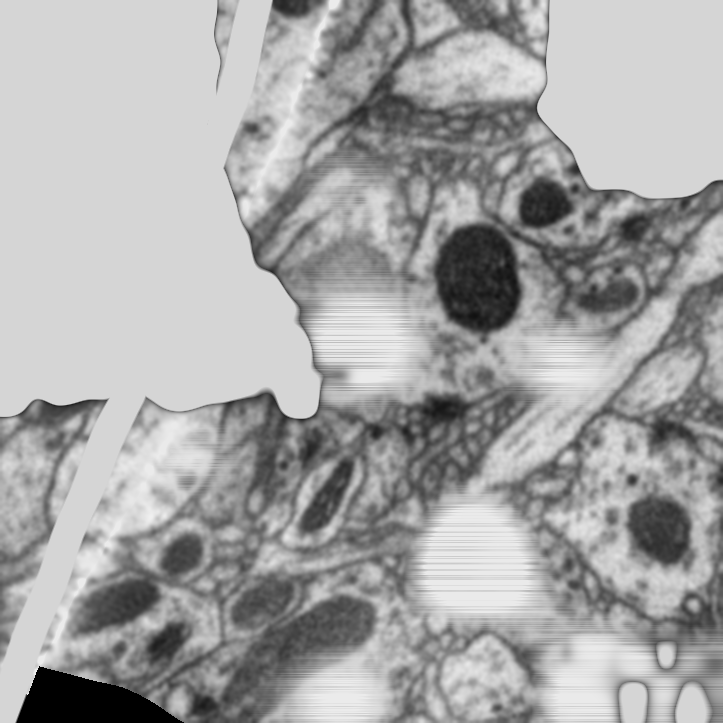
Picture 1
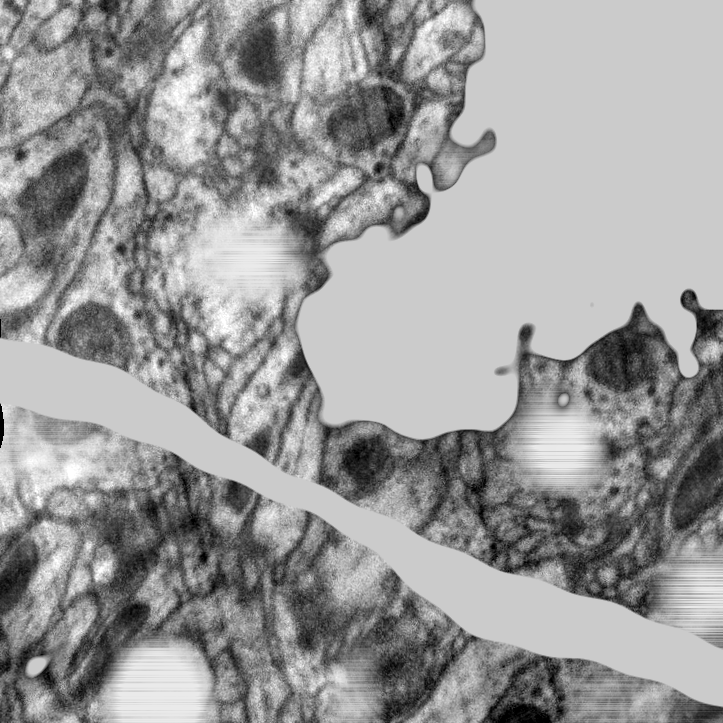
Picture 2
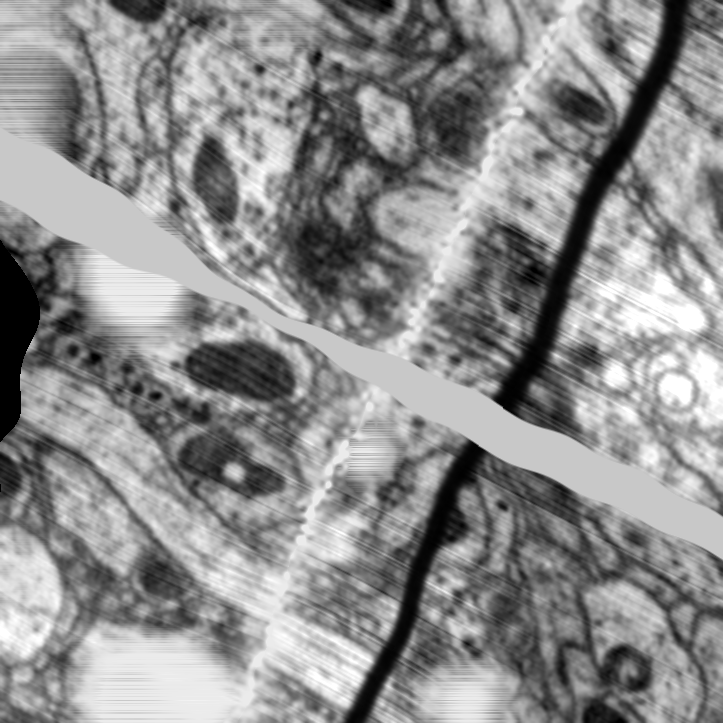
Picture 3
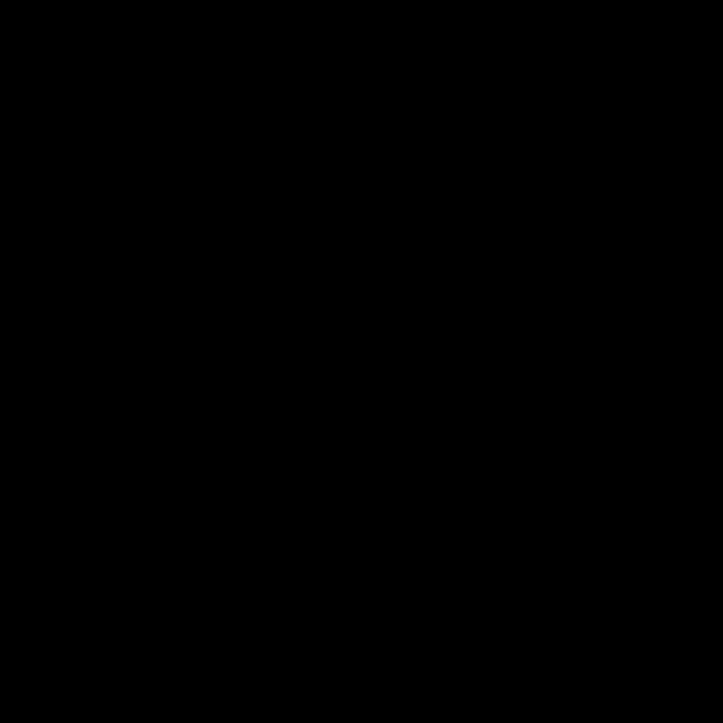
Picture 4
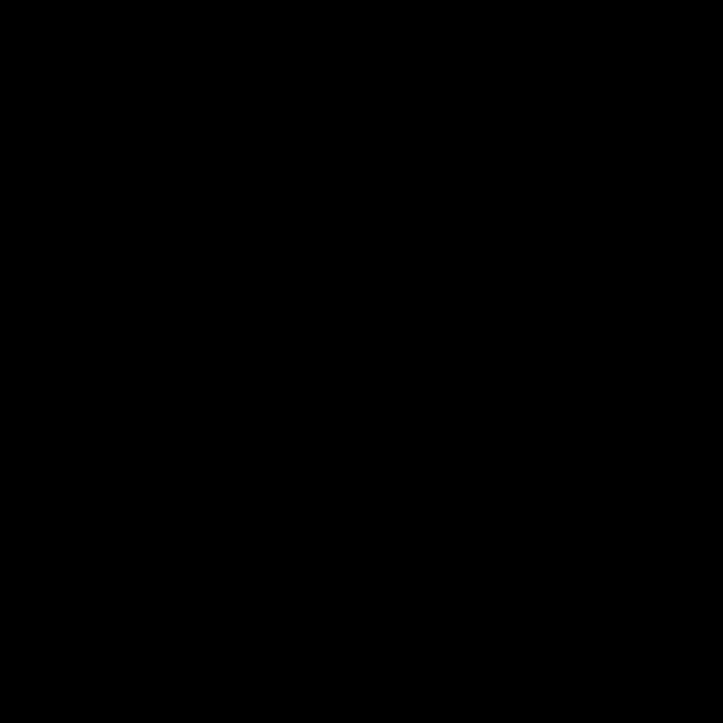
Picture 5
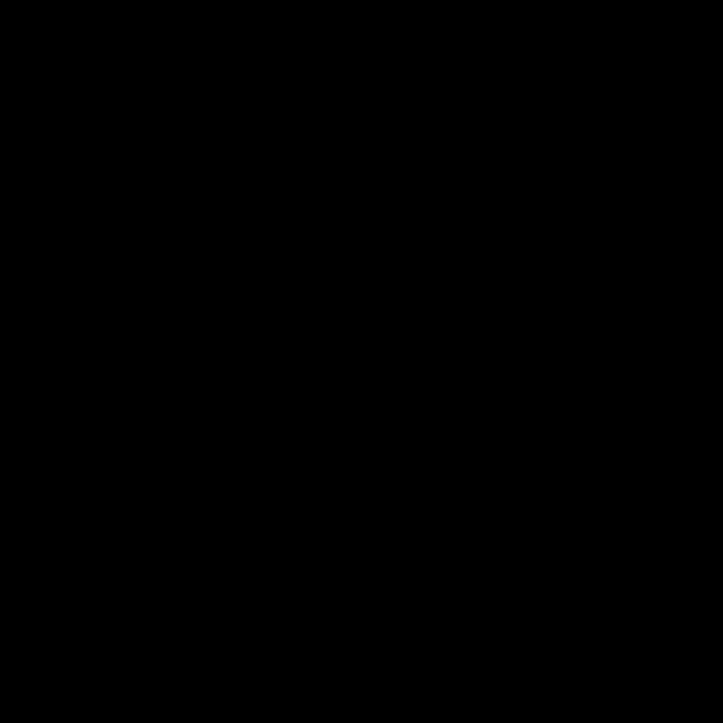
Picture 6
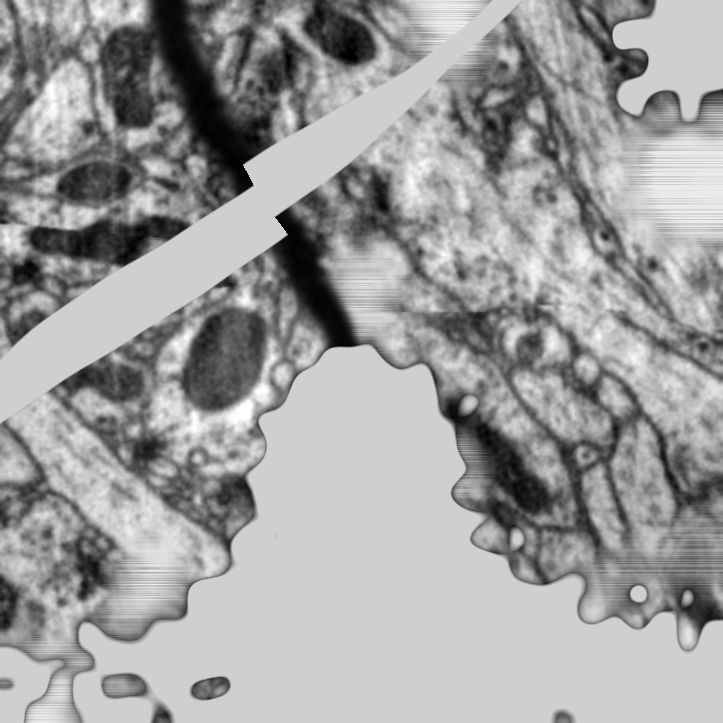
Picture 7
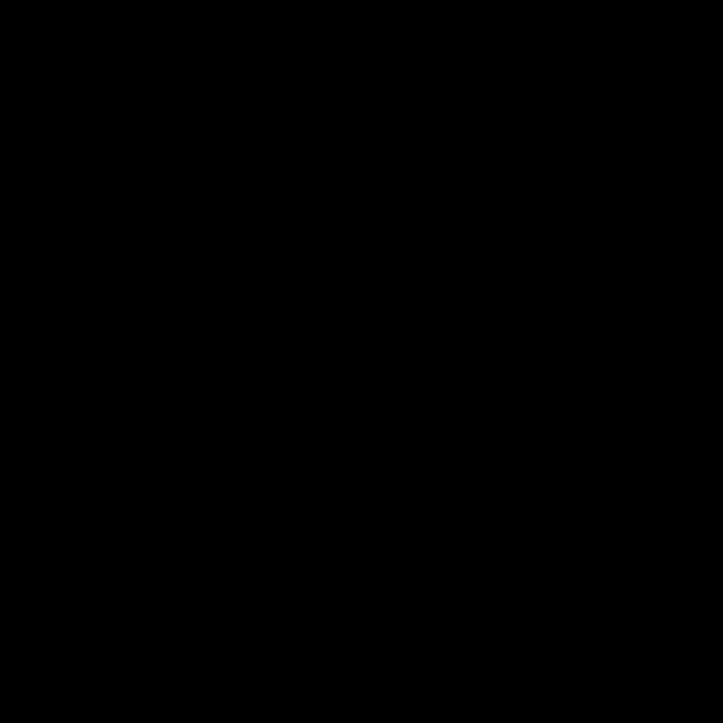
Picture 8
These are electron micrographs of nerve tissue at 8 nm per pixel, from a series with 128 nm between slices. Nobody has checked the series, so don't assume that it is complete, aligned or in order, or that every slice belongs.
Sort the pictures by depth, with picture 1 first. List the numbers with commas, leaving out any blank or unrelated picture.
1, 7, 3, 2

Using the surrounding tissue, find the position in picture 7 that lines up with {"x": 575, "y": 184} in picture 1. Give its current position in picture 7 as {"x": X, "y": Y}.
{"x": 141, "y": 222}

